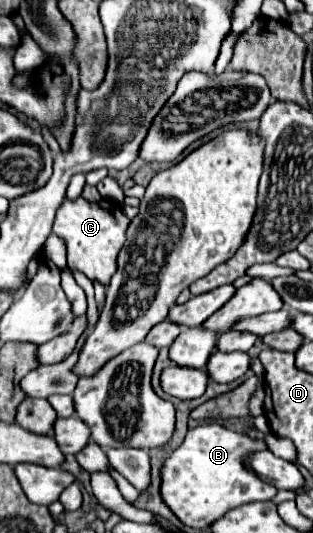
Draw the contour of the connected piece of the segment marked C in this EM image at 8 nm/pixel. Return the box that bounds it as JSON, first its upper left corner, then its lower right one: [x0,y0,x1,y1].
[54,197,130,285]

